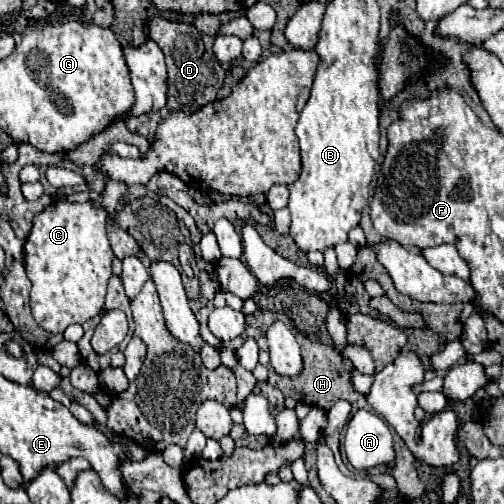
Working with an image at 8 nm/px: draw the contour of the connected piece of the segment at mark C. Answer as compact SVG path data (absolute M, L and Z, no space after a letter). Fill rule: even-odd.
M105 178L105 184L95 200L87 200L85 204L53 202L33 220L31 234L25 242L25 270L33 284L33 318L47 332L61 334L71 324L83 324L87 322L87 310L95 310L95 304L103 304L99 292L107 288L113 262L105 228L125 206L127 196L127 184L111 178Z

